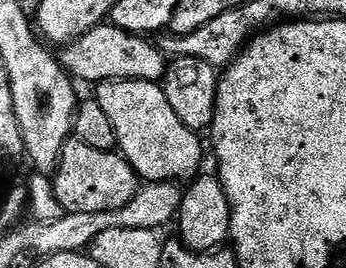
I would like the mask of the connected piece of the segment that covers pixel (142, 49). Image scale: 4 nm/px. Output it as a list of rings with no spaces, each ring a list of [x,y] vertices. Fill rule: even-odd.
[[[107,21],[65,44],[60,51],[60,62],[63,71],[79,84],[113,83],[115,79],[143,79],[149,83],[161,84],[166,76],[168,56],[157,42],[150,42],[154,41],[133,35]]]

